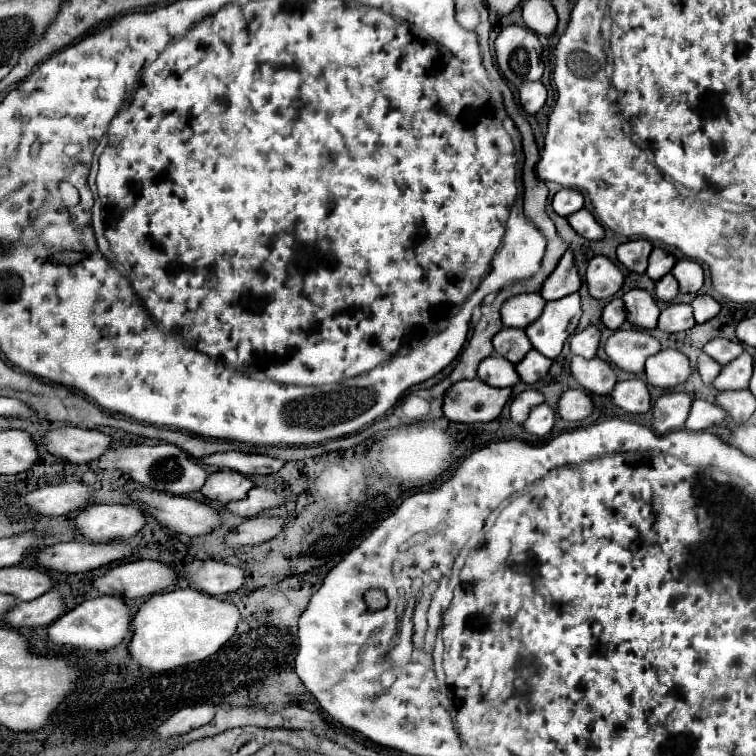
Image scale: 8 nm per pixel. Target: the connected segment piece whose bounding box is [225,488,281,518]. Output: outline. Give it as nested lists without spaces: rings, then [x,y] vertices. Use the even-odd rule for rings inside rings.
[[[251,488],[247,492],[245,498],[229,502],[225,508],[237,516],[243,518],[251,518],[257,516],[261,510],[269,508],[269,506],[277,506],[281,502],[281,494],[277,494],[275,490],[265,490],[265,488]]]

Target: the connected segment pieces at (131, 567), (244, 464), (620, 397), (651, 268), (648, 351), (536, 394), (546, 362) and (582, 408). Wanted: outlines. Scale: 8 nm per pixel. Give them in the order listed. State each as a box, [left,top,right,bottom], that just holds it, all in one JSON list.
[[93,560,177,600],[201,452,283,474],[611,378,651,414],[647,248,675,282],[605,330,661,374],[509,390,545,424],[515,350,551,384],[557,390,593,422]]

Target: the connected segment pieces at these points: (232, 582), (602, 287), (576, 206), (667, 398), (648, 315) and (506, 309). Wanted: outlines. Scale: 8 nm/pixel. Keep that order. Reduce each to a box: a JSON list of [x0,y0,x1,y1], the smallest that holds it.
[[183,560,245,596],[587,256,623,300],[553,188,583,216],[653,392,693,434],[623,290,661,330],[501,294,545,328]]

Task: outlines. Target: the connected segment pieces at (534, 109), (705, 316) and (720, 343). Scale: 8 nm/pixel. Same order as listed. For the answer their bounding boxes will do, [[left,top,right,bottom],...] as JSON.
[[519,82,547,114],[691,296,721,324],[703,338,745,366]]

